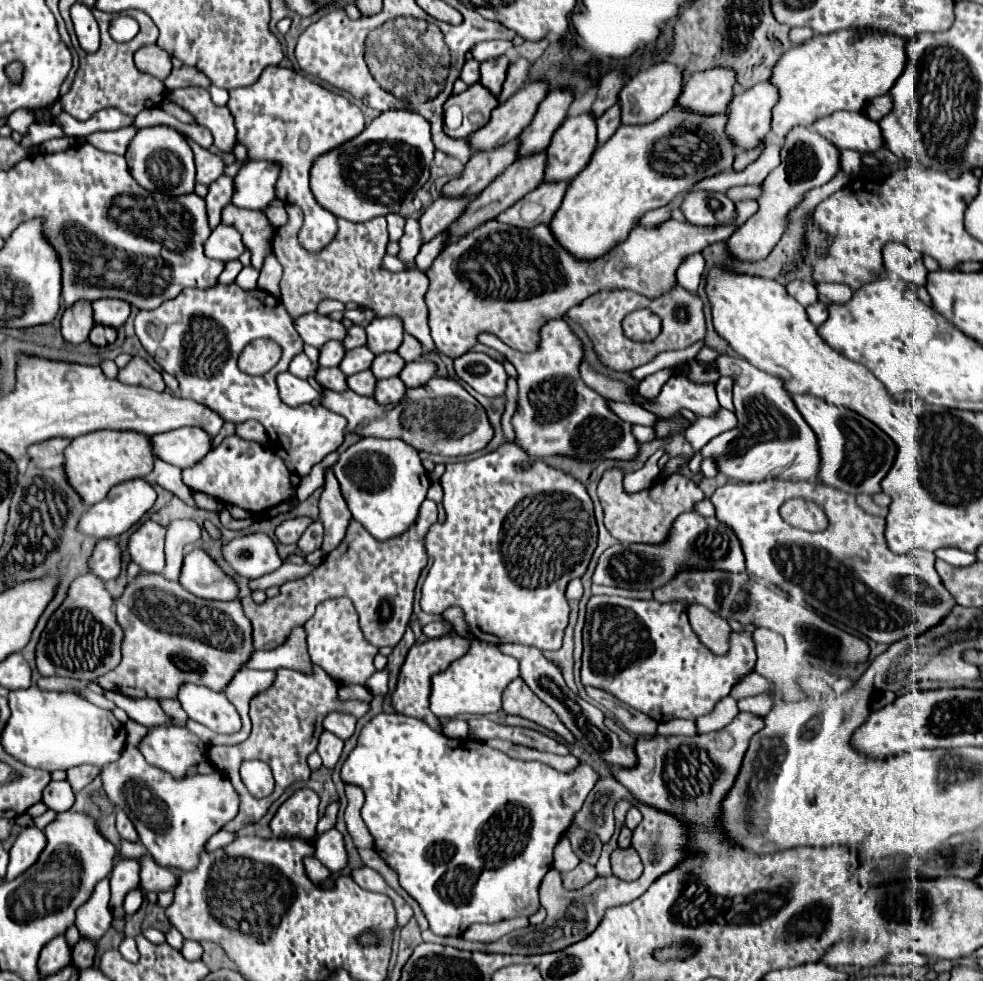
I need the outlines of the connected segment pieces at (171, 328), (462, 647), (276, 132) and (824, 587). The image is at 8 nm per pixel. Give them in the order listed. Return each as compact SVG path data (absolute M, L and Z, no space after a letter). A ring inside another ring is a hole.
M216 284L208 290L182 290L176 298L166 300L154 310L140 310L134 326L144 350L168 374L176 376L182 398L200 402L210 410L216 410L220 418L234 424L256 418L268 432L270 450L284 460L292 474L300 478L308 476L314 464L318 464L326 454L338 450L344 442L348 424L344 416L330 412L320 404L290 408L280 400L276 374L288 370L290 360L302 352L304 342L294 330L292 318L280 298L268 294L266 290L242 290L236 284ZM254 338L274 340L282 348L280 362L264 376L248 376L238 368L240 352Z
M456 636L456 638L438 638L438 640L428 640L424 644L414 644L400 668L400 676L396 682L396 690L390 692L390 700L392 700L392 708L402 714L402 716L416 716L420 720L424 720L432 729L442 733L442 726L439 719L430 712L428 708L428 696L430 696L430 678L436 672L442 672L450 666L450 662L454 662L456 658L460 658L470 646L468 638Z
M282 66L264 68L252 86L234 88L228 90L228 94L228 108L236 126L236 142L246 146L250 160L268 160L280 166L276 198L282 204L296 204L302 208L304 225L300 243L308 250L320 250L336 234L336 216L316 204L308 188L308 172L314 158L364 130L364 114L344 96Z
M764 480L760 484L726 484L712 494L710 502L716 508L716 518L740 538L748 574L772 582L792 598L802 598L820 614L830 614L830 618L858 630L874 642L892 644L906 636L918 636L926 632L928 626L936 626L956 604L934 570L934 554L926 550L912 550L904 556L892 554L884 540L884 518L866 514L852 494L826 484ZM790 498L804 498L822 506L828 518L828 528L822 532L806 532L786 524L778 510L772 508L780 508L782 502Z

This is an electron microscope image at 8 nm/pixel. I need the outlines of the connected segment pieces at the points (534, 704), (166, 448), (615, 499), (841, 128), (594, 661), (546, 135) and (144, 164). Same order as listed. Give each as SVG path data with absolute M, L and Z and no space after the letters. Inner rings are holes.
M514 678L506 686L506 690L502 694L502 710L506 714L528 718L528 720L556 732L568 744L576 744L574 736L558 720L558 716L552 712L552 708L546 706L544 702L540 702L540 698L536 698L536 694L532 694L532 690L528 690L528 684L522 678Z
M178 428L150 438L152 454L172 466L190 468L212 450L212 438L200 428Z
M608 468L598 482L598 496L604 508L604 526L616 540L626 542L664 542L668 536L668 524L682 512L690 512L696 502L704 498L702 490L686 476L672 474L664 480L654 482L650 488L644 488L636 494L624 490L624 472L620 468Z
M860 112L830 114L826 118L816 120L812 128L824 138L828 138L828 142L834 142L838 150L850 148L860 154L868 154L884 146L880 126Z
M592 596L588 600L584 626L582 684L606 690L626 706L644 712L656 722L666 722L672 718L696 720L698 716L712 712L718 700L722 700L744 674L755 669L756 651L752 642L752 630L754 626L746 626L744 634L734 632L730 638L730 652L726 656L718 656L710 648L706 648L700 642L698 634L692 630L684 602L660 604L656 600Z
M562 90L550 92L540 102L530 126L526 126L522 130L522 134L518 136L520 138L520 154L518 154L518 158L532 156L532 154L538 154L538 152L546 150L546 146L550 144L552 132L566 118L566 110L568 110L570 102L572 102L572 94L562 92Z
M168 126L140 128L128 146L126 160L128 160L132 178L136 178L136 182L150 192L162 192L168 196L194 192L194 184L196 184L194 182L194 156L186 138L174 128L168 128Z

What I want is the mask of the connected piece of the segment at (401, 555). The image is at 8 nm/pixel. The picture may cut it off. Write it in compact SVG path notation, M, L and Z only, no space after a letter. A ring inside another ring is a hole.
M426 498L422 502L422 506L420 506L420 516L418 516L416 524L408 532L404 532L402 536L390 538L386 542L374 540L364 530L364 526L360 526L356 520L352 520L350 526L348 526L348 532L346 532L344 542L336 550L332 550L324 558L324 562L312 574L308 574L304 578L298 578L298 580L286 582L280 587L279 595L276 598L268 598L264 604L256 604L250 596L244 596L242 598L242 608L244 608L246 618L252 624L252 640L254 640L254 646L258 650L272 650L276 646L282 646L288 640L288 634L296 626L302 626L312 616L316 604L320 604L322 600L328 600L332 596L346 596L346 598L352 600L352 604L354 604L354 608L358 610L358 616L360 616L362 634L364 634L364 638L370 644L374 644L374 646L396 646L400 642L400 638L404 636L404 630L408 626L408 620L412 616L414 588L416 588L416 582L418 582L418 576L420 576L422 568L428 562L424 538L428 534L428 528L436 522L436 516L438 516L436 502Z

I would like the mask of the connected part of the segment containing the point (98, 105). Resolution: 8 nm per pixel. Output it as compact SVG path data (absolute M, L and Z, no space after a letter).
M126 10L122 14L134 16L140 24L140 32L126 44L118 44L112 40L112 36L108 34L108 26L112 20L112 14L104 14L104 12L94 12L94 18L100 24L100 48L94 54L84 54L82 64L76 72L74 84L70 88L70 92L66 96L60 98L62 102L62 110L68 112L70 116L74 116L76 120L88 120L94 112L114 106L120 108L122 112L136 116L138 112L142 112L144 108L154 108L160 106L160 102L164 100L166 88L162 86L162 82L146 72L140 72L132 60L132 54L146 44L154 44L158 34L156 34L156 26L152 26L152 20L148 18L148 14L144 14L142 10Z

